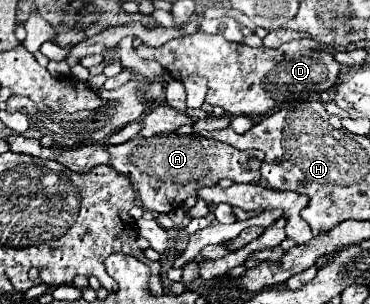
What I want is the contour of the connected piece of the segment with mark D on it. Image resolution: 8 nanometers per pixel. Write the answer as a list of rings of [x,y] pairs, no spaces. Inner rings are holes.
[[[197,31],[187,37],[171,39],[161,47],[139,45],[137,55],[159,61],[173,79],[185,81],[191,75],[207,79],[207,103],[223,107],[229,115],[259,117],[283,105],[305,101],[309,95],[327,91],[337,83],[341,73],[339,63],[333,55],[317,53],[313,47],[317,47],[313,39],[299,39],[283,43],[277,49],[255,49],[243,43],[231,43],[223,35]]]

